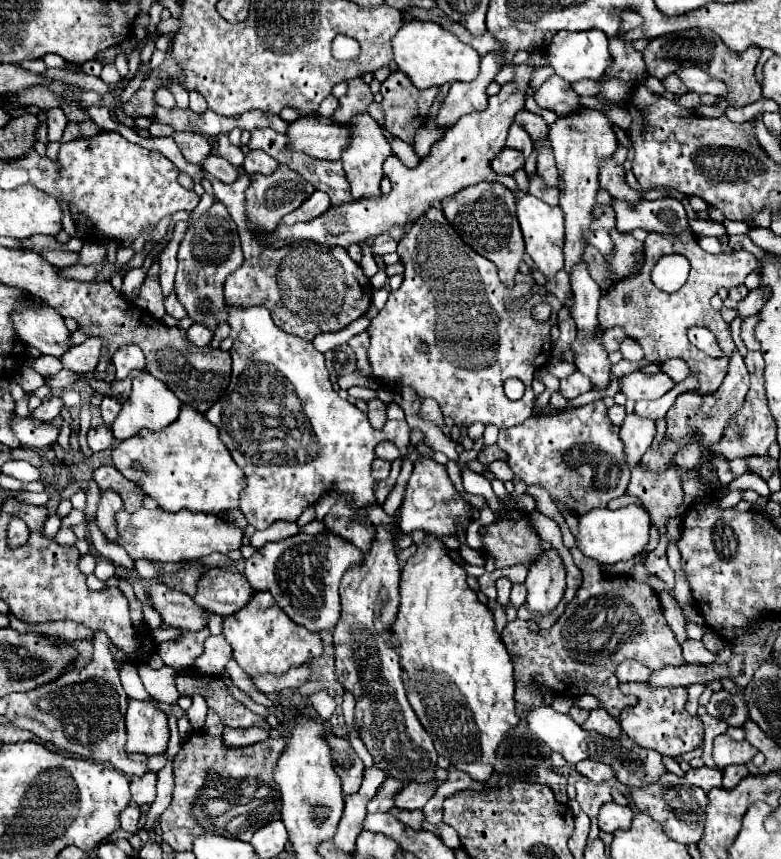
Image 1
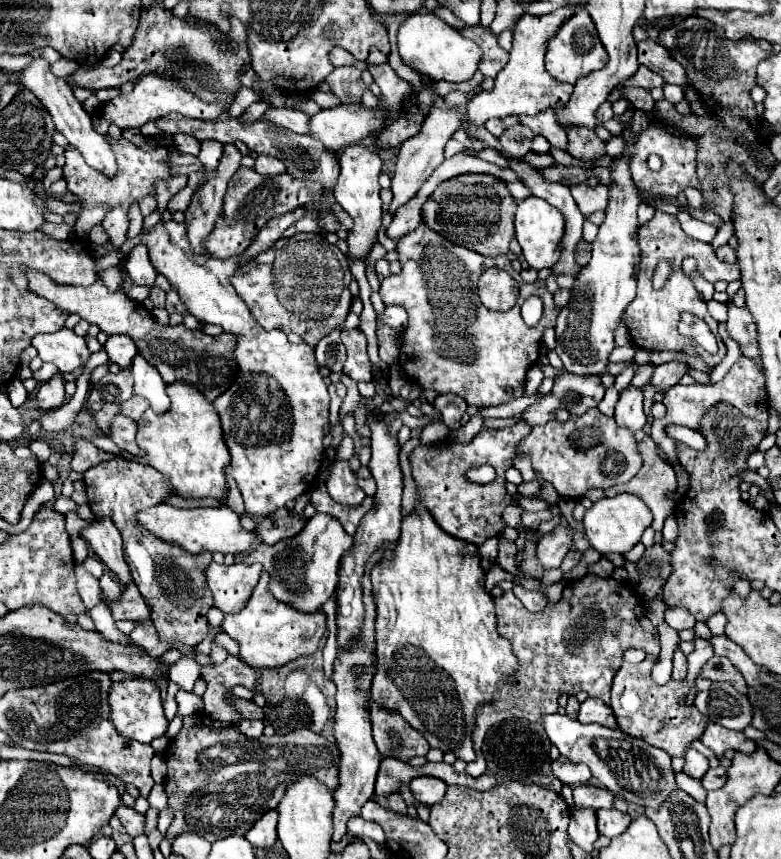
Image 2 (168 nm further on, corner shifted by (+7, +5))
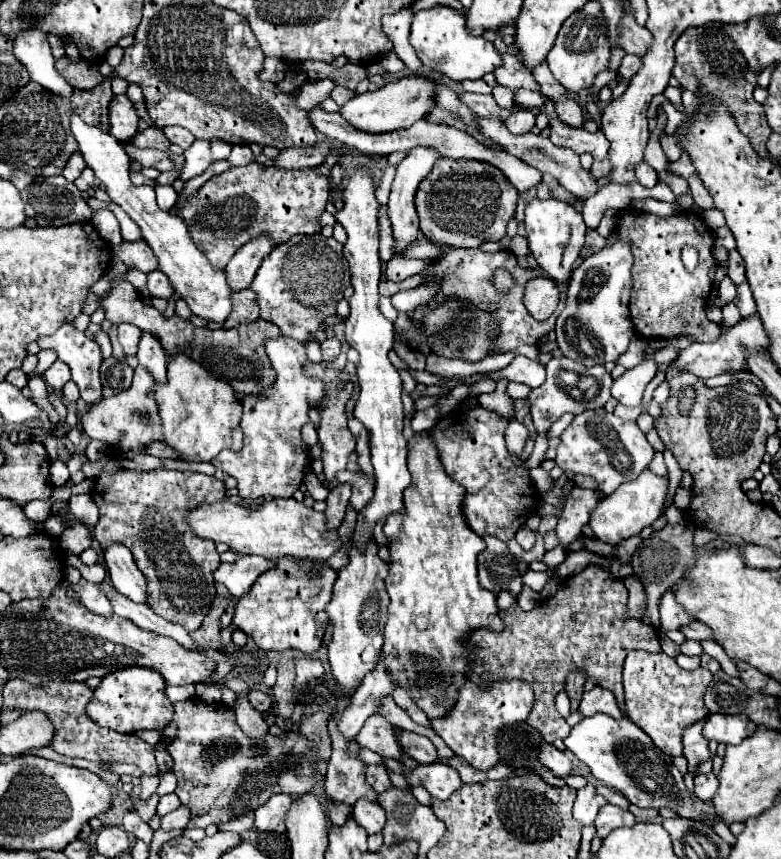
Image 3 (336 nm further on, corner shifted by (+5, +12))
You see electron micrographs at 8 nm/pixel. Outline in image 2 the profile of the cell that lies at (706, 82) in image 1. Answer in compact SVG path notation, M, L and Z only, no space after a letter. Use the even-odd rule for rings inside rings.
M645 40L637 42L637 48L639 48L639 64L661 74L667 80L667 84L679 84L679 86L689 84L683 66L679 66L679 62L675 62L675 58L671 58L671 54L663 46L659 46L653 40Z

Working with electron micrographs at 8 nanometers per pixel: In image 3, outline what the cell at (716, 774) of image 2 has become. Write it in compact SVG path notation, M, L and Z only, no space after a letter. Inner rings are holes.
M713 773L695 777L695 795L699 799L703 799L703 801L711 801L713 793L717 791L717 787L719 787L719 781L717 781L717 777Z

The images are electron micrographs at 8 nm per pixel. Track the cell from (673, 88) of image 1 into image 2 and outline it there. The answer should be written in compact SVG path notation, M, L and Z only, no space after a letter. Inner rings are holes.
M639 66L637 74L633 78L629 78L623 86L625 88L647 88L647 90L651 90L655 86L665 86L665 80L659 74L647 70L647 66Z

